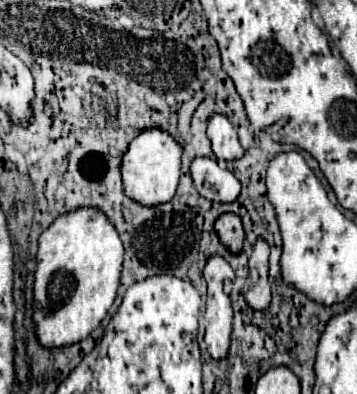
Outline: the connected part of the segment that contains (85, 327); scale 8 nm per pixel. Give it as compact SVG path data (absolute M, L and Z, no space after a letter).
M77 208L77 212L67 212L59 216L43 234L39 236L39 252L37 252L37 270L35 270L35 324L37 336L43 346L69 346L75 344L91 334L101 320L107 316L111 304L115 302L119 278L121 278L121 264L123 264L123 244L113 228L111 220L99 208Z

